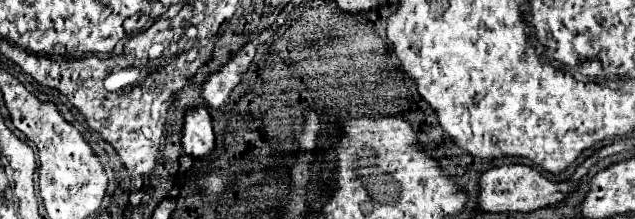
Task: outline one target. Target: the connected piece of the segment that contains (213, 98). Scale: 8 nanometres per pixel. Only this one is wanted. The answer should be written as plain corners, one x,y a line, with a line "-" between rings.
246,44
244,50
240,50
224,68
220,68
218,72
214,72
206,82
204,82
204,92
202,96
206,98
206,102
212,108
222,108
228,98
230,92
240,84
242,74
248,70
252,56
256,50
250,50
252,44

